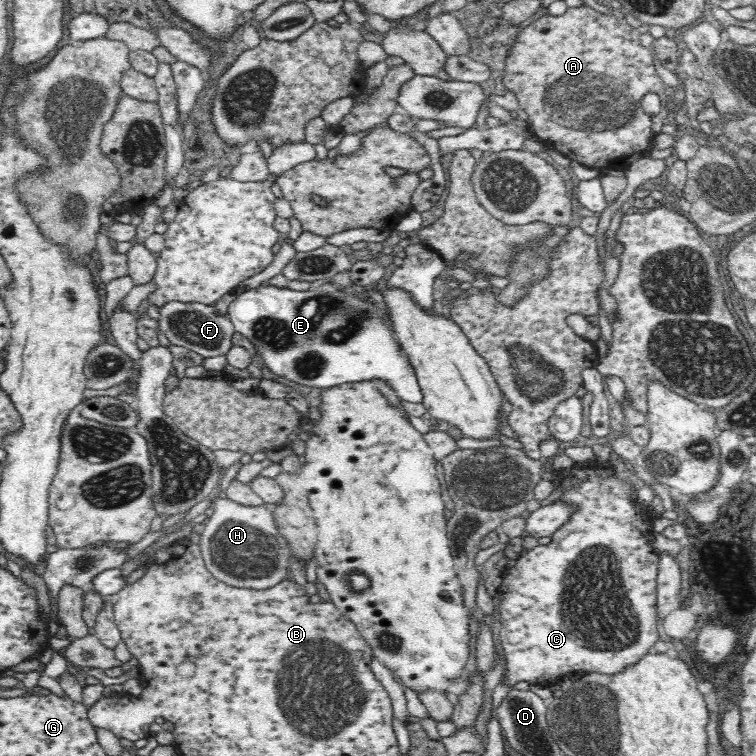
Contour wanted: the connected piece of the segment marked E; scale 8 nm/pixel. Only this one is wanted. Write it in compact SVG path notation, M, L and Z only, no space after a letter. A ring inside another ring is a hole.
M260 284L258 287L249 290L240 290L237 294L237 298L229 305L227 310L227 315L232 321L235 332L240 332L242 336L248 338L252 343L254 351L256 352L258 358L262 358L264 367L268 368L272 374L276 376L281 376L294 384L300 384L300 386L309 386L310 388L328 388L330 386L338 386L338 384L346 382L362 382L362 380L374 380L374 378L380 378L390 384L394 392L402 400L406 402L423 402L423 394L421 388L419 387L418 381L416 380L416 375L414 375L414 368L408 363L408 359L404 354L400 343L396 341L393 337L393 328L390 319L388 319L388 311L386 311L385 305L382 303L370 304L370 302L365 302L361 296L352 295L352 293L346 293L344 291L338 291L334 288L332 284L330 285L320 285L317 288L310 288L304 291L296 291L286 287L277 287L274 285L263 285Z

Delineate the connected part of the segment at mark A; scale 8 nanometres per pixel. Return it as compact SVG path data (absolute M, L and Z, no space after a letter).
M586 4L568 7L559 16L543 15L532 24L522 25L506 56L501 83L515 94L520 108L529 116L529 130L546 149L560 152L595 169L624 169L641 157L654 143L650 116L642 111L642 97L657 94L663 106L670 99L658 77L650 48L640 43L638 28L632 28L620 15L605 14Z

